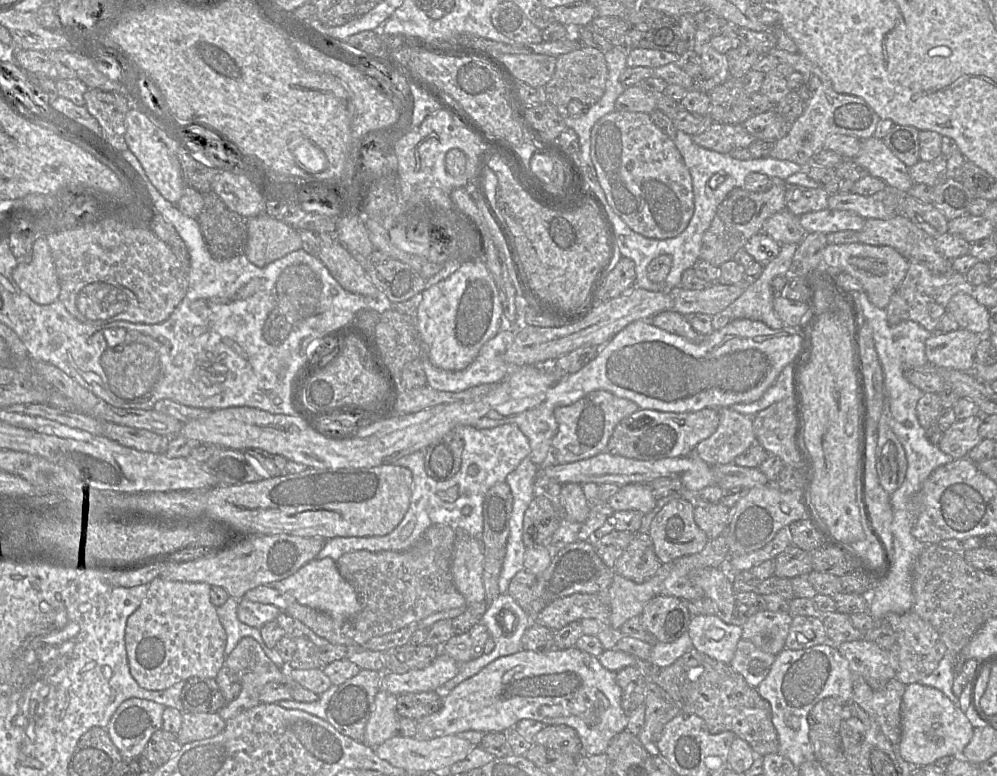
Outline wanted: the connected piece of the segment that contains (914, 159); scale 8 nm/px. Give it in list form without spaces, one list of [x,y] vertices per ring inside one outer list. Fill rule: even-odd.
[[[894,124],[883,141],[896,157],[911,167],[920,161],[919,132],[914,126]]]

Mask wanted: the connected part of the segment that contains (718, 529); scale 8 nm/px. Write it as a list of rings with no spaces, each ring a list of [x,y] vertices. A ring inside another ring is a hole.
[[[694,503],[694,520],[708,540],[722,535],[729,524],[729,508],[719,503]]]

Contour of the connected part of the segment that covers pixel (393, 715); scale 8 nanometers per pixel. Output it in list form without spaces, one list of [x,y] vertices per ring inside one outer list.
[[[378,691],[365,726],[364,743],[372,749],[398,734],[400,716],[396,710],[397,696]]]

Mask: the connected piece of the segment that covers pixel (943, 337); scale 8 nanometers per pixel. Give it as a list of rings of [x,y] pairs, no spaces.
[[[963,328],[950,332],[931,332],[925,342],[929,365],[935,368],[972,372],[981,336]]]

